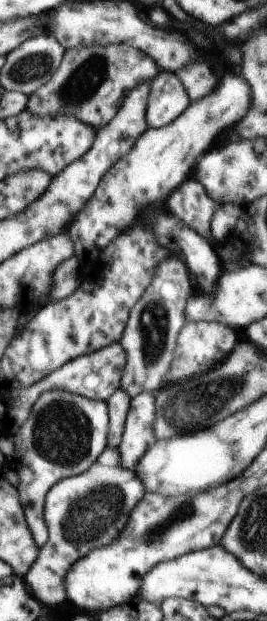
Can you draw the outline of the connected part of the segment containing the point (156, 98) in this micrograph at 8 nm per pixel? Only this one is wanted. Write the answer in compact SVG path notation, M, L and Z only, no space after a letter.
M162 71L158 79L150 82L148 111L146 121L148 127L162 127L172 123L184 109L190 106L186 87L174 72Z

